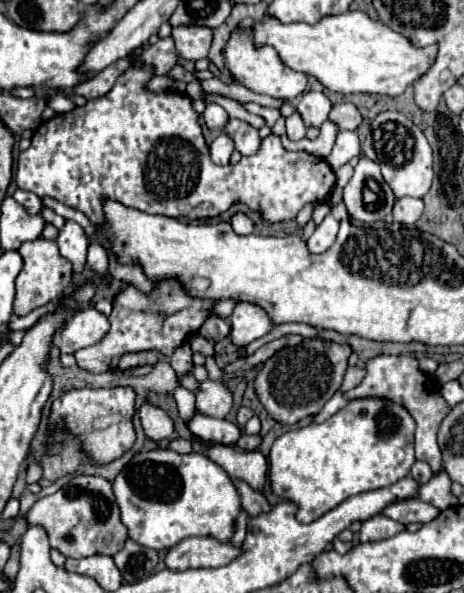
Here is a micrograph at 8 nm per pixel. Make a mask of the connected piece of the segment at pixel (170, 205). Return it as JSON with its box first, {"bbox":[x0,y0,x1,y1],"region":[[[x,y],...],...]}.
{"bbox":[16,64,336,226],"region":[[[142,64],[142,66],[128,66],[116,80],[116,84],[112,86],[112,90],[100,98],[94,98],[94,100],[88,100],[84,106],[76,106],[72,112],[66,112],[66,114],[56,114],[54,118],[42,122],[36,130],[34,130],[34,136],[32,136],[32,144],[28,150],[20,152],[20,158],[18,158],[18,170],[16,170],[16,184],[18,188],[22,190],[28,190],[28,192],[34,192],[36,196],[50,196],[50,198],[56,198],[72,208],[78,208],[82,210],[92,224],[98,224],[102,226],[104,224],[104,202],[106,200],[116,200],[128,208],[136,208],[140,212],[146,212],[146,214],[160,214],[160,216],[168,216],[168,218],[208,218],[208,216],[218,216],[220,212],[228,210],[236,200],[248,204],[252,210],[260,212],[262,218],[266,218],[268,222],[280,222],[280,220],[294,220],[296,214],[300,212],[300,208],[308,202],[324,202],[328,196],[330,196],[330,190],[334,188],[336,184],[336,176],[332,172],[332,168],[318,156],[312,156],[312,154],[306,154],[306,152],[288,152],[282,148],[280,144],[280,138],[276,134],[270,134],[268,138],[264,138],[260,142],[260,150],[258,154],[252,154],[252,156],[242,156],[242,160],[238,164],[228,164],[228,166],[218,166],[212,162],[210,158],[210,152],[208,152],[208,146],[204,142],[204,136],[202,136],[202,128],[200,128],[200,122],[198,122],[198,114],[196,110],[192,108],[192,100],[186,96],[186,94],[178,94],[178,92],[172,92],[172,90],[166,90],[166,92],[152,92],[148,90],[144,84],[138,84],[138,76],[154,76],[154,66],[150,64]]]}

